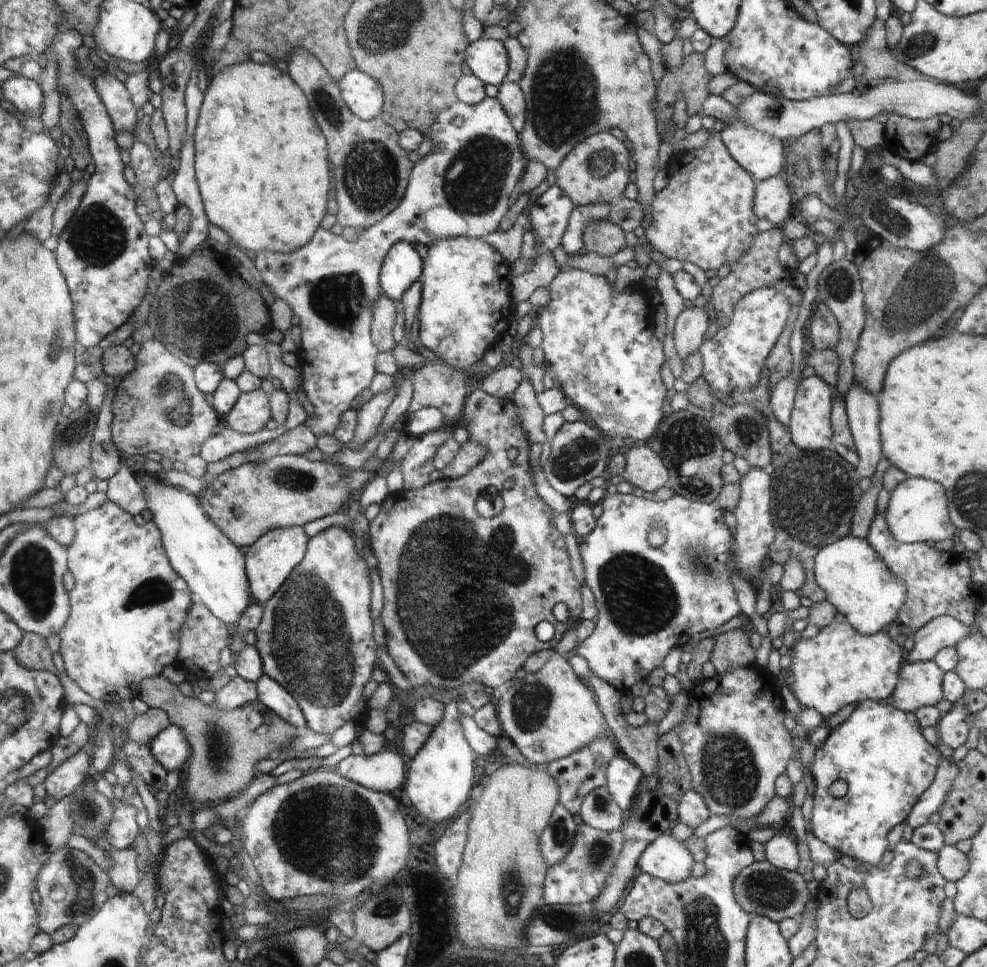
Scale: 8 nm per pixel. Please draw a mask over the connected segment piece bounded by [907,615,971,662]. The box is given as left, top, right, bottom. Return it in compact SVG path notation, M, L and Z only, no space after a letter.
M948 615L934 618L912 636L914 645L907 654L907 662L934 661L940 649L956 646L970 628Z

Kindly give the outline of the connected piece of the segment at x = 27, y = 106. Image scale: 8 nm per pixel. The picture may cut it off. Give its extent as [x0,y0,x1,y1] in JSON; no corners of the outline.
[1,72,46,120]

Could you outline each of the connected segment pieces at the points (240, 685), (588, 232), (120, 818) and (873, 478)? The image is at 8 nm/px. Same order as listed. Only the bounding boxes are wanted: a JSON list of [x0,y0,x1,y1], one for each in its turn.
[[214,675,258,710],[584,219,626,256],[108,799,143,849],[851,456,892,540]]

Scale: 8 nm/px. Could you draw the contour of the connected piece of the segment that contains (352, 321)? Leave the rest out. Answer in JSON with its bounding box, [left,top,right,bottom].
[253,96,524,437]

